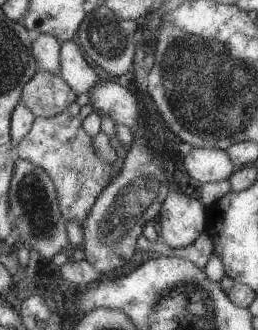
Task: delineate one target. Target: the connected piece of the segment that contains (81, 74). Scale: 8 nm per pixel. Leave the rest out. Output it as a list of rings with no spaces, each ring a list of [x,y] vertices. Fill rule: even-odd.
[[[75,42],[61,45],[61,75],[67,85],[77,94],[88,93],[98,83],[97,72],[85,60],[85,54]]]

